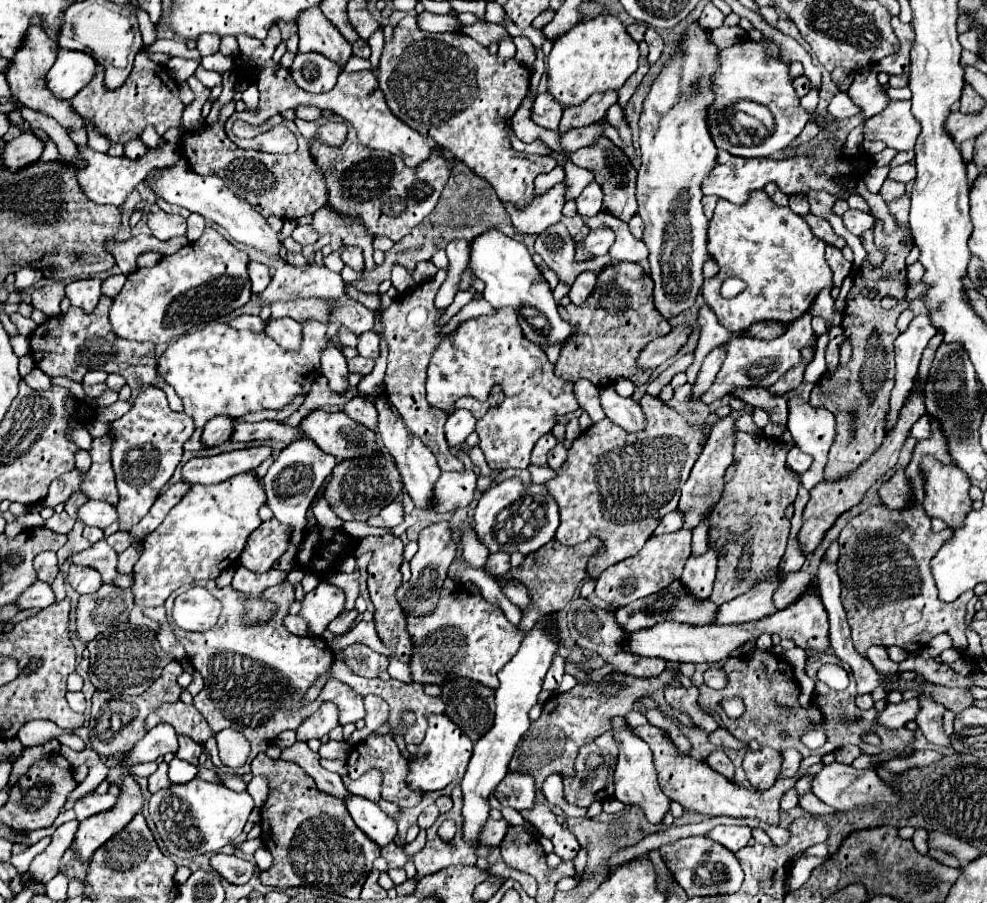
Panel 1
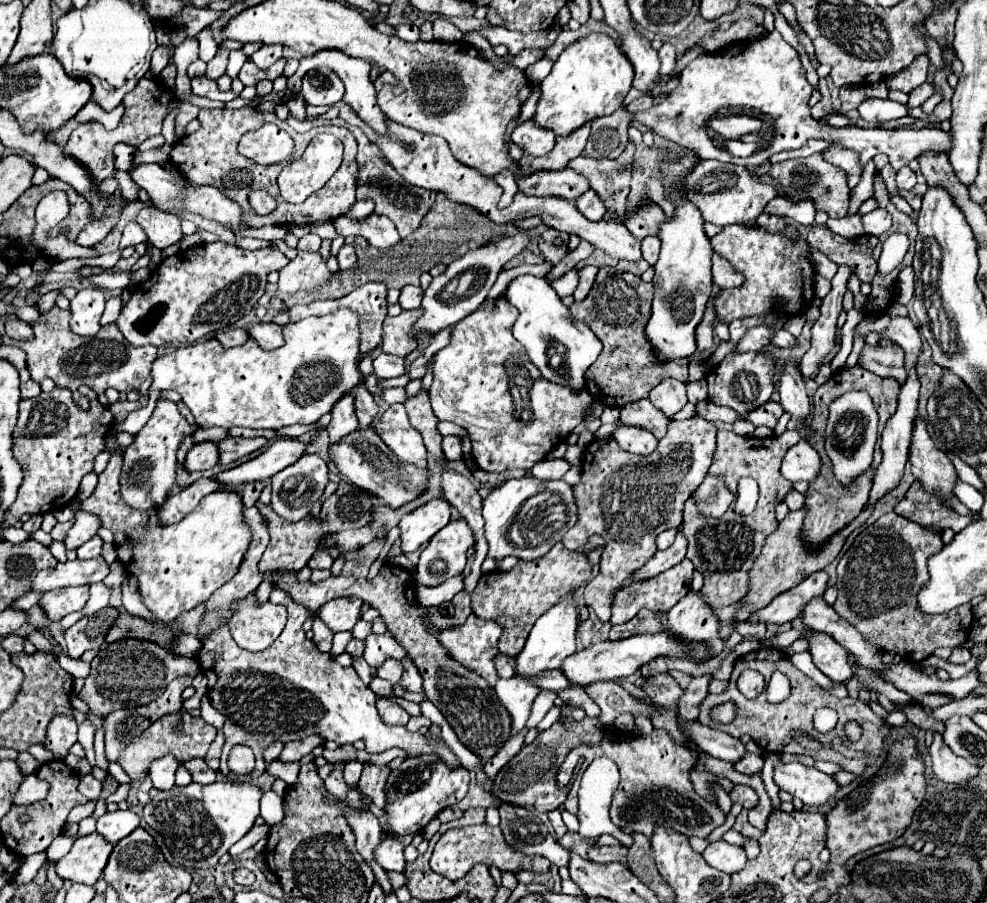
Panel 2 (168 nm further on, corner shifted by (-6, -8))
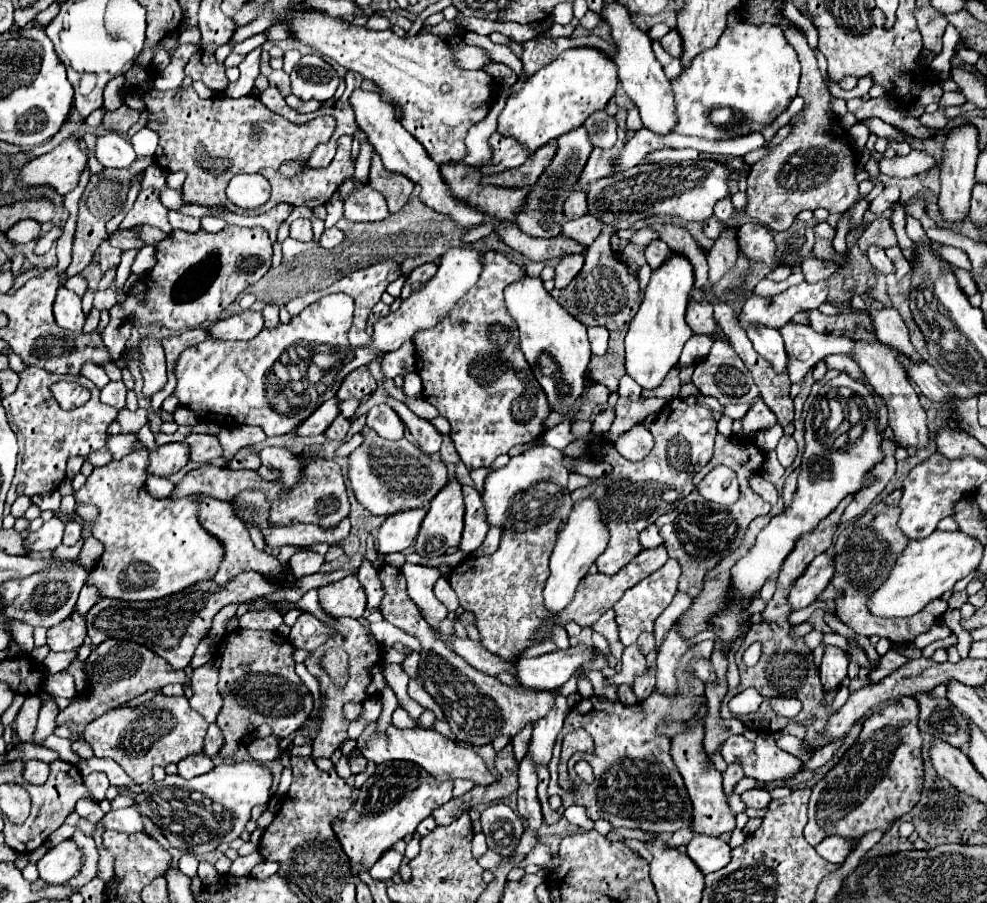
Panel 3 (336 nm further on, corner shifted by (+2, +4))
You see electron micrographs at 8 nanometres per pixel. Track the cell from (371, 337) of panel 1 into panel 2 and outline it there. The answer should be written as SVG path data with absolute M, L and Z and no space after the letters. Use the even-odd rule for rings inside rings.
M382 352L380 356L374 358L374 374L378 378L394 378L404 374L404 358Z

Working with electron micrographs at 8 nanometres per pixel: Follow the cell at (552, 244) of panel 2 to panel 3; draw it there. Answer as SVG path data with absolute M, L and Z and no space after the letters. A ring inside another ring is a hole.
M576 128L558 138L556 156L552 158L552 162L544 170L544 174L540 174L538 182L528 192L524 210L518 212L518 216L516 216L520 230L524 230L528 236L538 236L538 238L554 238L556 234L560 234L560 218L564 218L564 202L566 202L568 194L574 190L590 152L592 152L592 144L588 140L586 128Z

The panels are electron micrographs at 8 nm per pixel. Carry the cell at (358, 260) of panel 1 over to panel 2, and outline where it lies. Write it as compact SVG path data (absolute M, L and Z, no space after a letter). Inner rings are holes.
M344 246L340 252L338 252L338 264L340 264L340 270L350 270L356 266L358 258L356 258L356 252L354 252L354 246Z

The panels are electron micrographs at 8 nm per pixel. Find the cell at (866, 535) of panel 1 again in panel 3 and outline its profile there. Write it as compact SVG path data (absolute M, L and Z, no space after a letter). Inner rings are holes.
M878 502L866 514L862 514L858 520L852 520L840 532L840 536L836 540L836 556L834 556L836 572L832 578L832 586L842 590L842 596L836 600L838 616L856 634L862 634L862 636L876 634L880 638L888 638L890 642L906 644L906 642L912 642L918 634L928 632L930 626L942 618L948 604L944 600L936 598L924 610L920 610L920 614L916 614L916 618L876 618L868 612L866 602L868 602L872 590L876 590L884 582L890 568L894 566L892 562L896 562L896 558L908 544L908 538L898 528L898 518L900 518L898 506L888 506L884 502Z

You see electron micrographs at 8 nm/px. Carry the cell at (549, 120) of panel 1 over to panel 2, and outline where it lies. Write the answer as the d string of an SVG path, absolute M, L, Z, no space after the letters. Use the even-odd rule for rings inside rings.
M528 120L528 122L520 124L518 128L514 128L512 140L518 146L522 146L524 154L544 156L554 148L556 134L552 134L552 130L540 130L540 126L536 126L532 120Z

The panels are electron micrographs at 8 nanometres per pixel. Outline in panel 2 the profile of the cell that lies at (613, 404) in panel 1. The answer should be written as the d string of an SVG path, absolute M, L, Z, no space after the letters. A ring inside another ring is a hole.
M626 424L618 426L616 432L612 434L612 438L624 450L628 450L632 454L640 454L640 456L650 454L656 448L656 444L658 444L658 440L654 438L652 432L648 432L644 428L638 428L638 426L626 426Z

